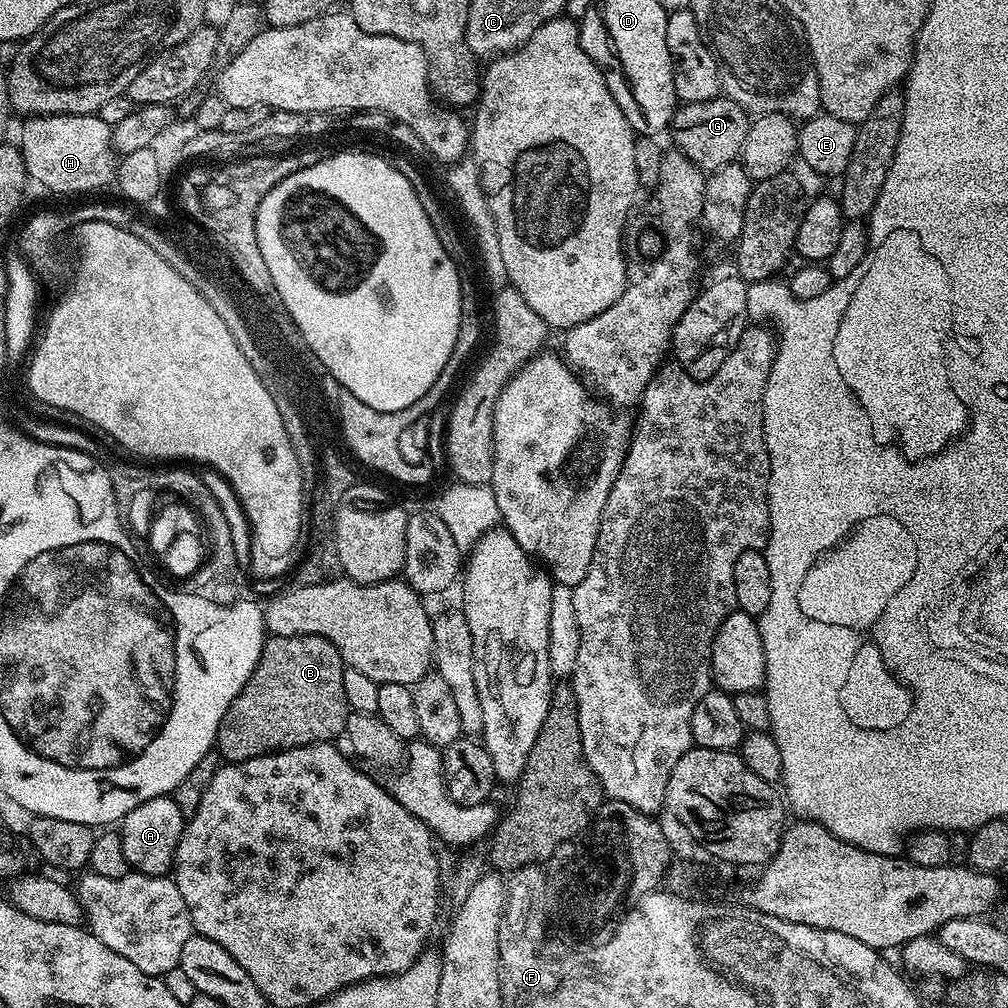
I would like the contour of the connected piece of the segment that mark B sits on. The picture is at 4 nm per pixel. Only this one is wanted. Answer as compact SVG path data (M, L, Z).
M268 636L254 674L250 674L238 698L230 702L218 726L214 748L219 753L221 761L237 764L255 756L265 756L267 752L297 748L303 744L327 744L335 741L337 739L335 736L343 737L350 709L346 698L342 695L341 675L342 661L338 650L326 638L321 636Z

